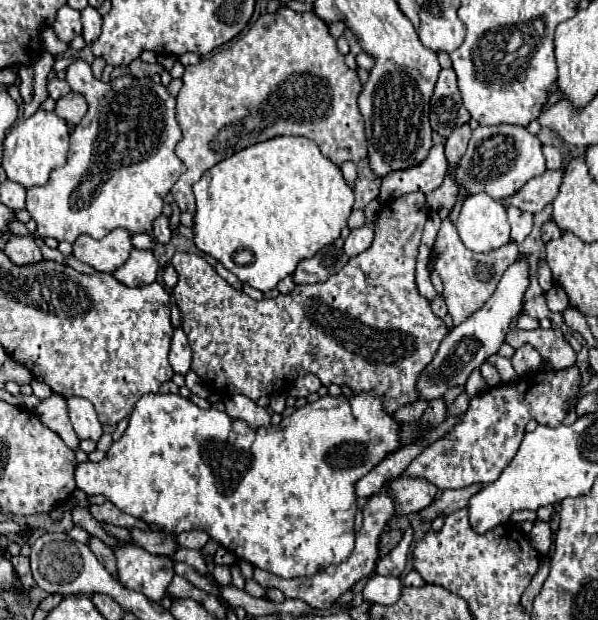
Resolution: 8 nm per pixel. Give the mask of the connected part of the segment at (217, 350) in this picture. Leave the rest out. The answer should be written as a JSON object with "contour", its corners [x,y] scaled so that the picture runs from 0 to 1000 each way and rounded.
{"contour":[[[704,311],[671,315],[667,334],[654,327],[640,331],[630,347],[624,392],[614,405],[584,418],[584,424],[543,456],[497,460],[487,473],[467,476],[463,482],[426,485],[363,444],[339,415],[293,408],[286,424],[299,440],[299,456],[289,466],[289,479],[296,495],[303,489],[303,527],[323,566],[319,595],[339,611],[346,627],[370,631],[383,640],[406,634],[423,647],[430,647],[440,631],[467,631],[487,621],[500,605],[523,602],[540,621],[560,618],[567,624],[584,624],[590,634],[640,640],[640,660],[651,669],[674,653],[694,650],[697,605],[704,605],[737,547],[751,537],[694,460],[694,418],[714,344],[717,334],[711,334],[711,315]]]}

